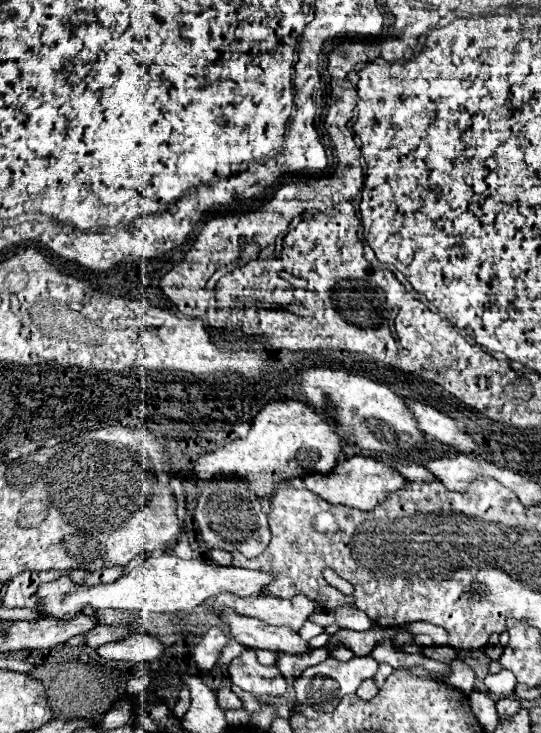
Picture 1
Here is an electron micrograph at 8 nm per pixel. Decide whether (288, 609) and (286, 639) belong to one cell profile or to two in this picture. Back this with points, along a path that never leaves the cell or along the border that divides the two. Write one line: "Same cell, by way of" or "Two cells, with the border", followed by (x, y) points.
Two cells, with the border (217, 615), (223, 607), (230, 607), (233, 611), (237, 612), (237, 615), (251, 616), (263, 620), (266, 624), (288, 627), (294, 632), (299, 633)

